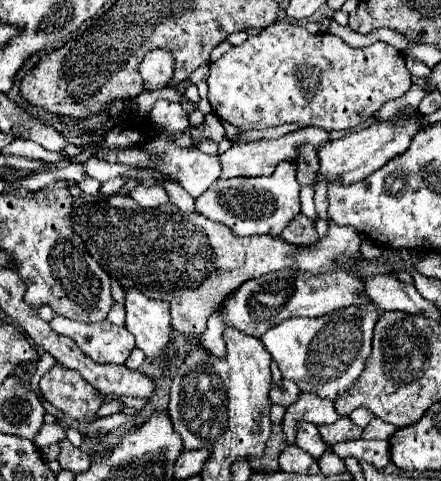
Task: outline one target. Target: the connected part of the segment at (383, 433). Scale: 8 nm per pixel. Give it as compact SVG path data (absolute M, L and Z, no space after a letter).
M375 418L371 424L365 426L363 430L363 440L388 440L397 432L397 428L392 424L385 424L381 418Z

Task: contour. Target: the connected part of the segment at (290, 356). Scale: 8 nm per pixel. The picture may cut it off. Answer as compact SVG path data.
M367 304L365 308L351 306L319 318L289 318L275 328L269 328L261 340L279 364L283 378L295 380L295 384L305 392L335 400L345 392L345 388L349 388L349 384L353 384L353 380L357 380L361 368L365 368L377 318L379 310L375 304Z

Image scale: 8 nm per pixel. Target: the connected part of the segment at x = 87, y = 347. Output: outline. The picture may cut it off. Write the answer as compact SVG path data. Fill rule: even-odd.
M57 316L49 326L55 332L73 338L81 352L95 362L125 362L133 350L131 332L125 326L115 326L107 320L85 324Z

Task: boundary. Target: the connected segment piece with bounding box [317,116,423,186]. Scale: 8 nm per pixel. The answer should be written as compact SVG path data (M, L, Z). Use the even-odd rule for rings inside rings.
M417 116L413 120L405 120L403 126L395 126L395 120L387 120L387 122L381 122L381 124L371 124L367 130L353 132L353 134L347 134L343 138L339 138L339 140L323 144L317 152L317 156L319 156L317 182L325 182L325 184L341 182L341 184L349 186L353 182L363 180L371 172L379 170L385 162L389 162L391 158L405 152L409 148L411 138L419 130L423 130L421 116Z

